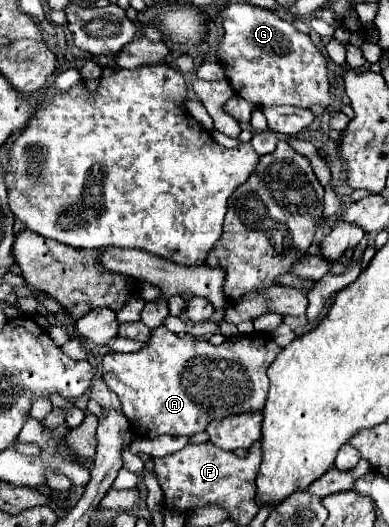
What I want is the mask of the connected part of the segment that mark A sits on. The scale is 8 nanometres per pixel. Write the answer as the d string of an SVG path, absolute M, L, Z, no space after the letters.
M165 326L153 330L151 340L145 348L133 354L105 354L103 358L103 380L119 396L121 410L127 416L137 438L157 438L163 434L171 436L193 436L205 432L205 426L215 418L263 412L269 380L267 368L283 348L265 332L253 332L239 338L227 338L221 346L213 346L203 338L177 336Z

